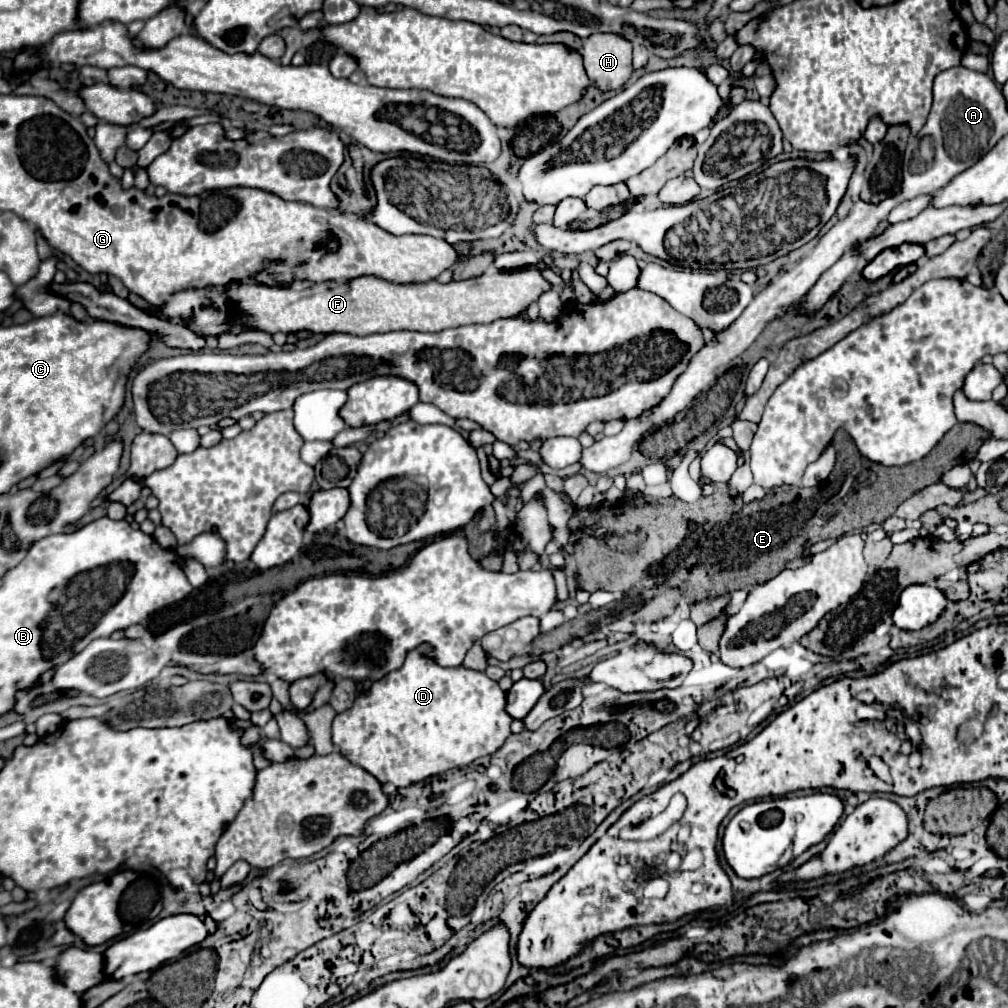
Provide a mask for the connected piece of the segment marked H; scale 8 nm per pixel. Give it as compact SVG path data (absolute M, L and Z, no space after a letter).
M594 33L582 49L584 69L602 91L620 89L632 75L632 45L618 33Z

